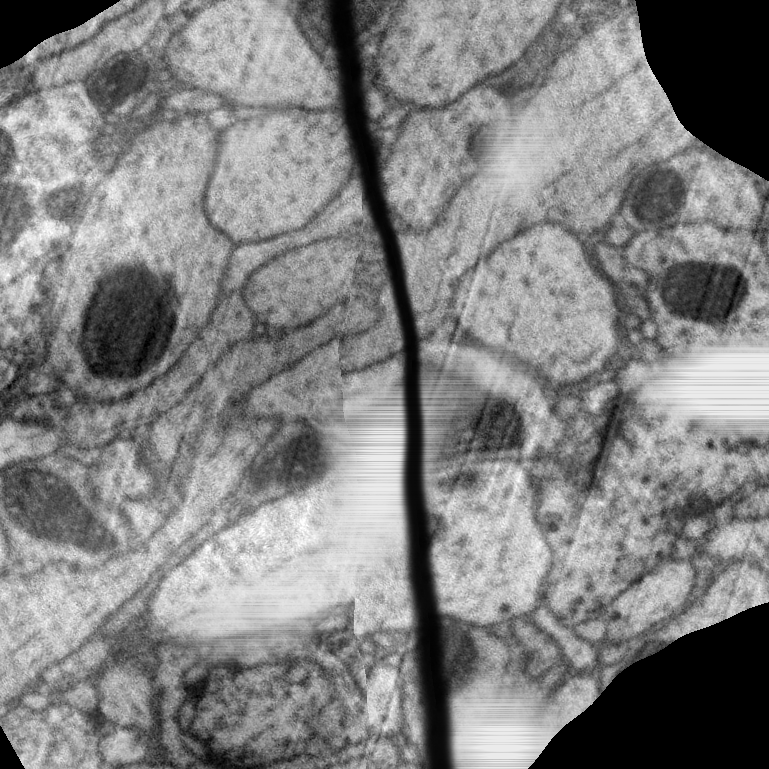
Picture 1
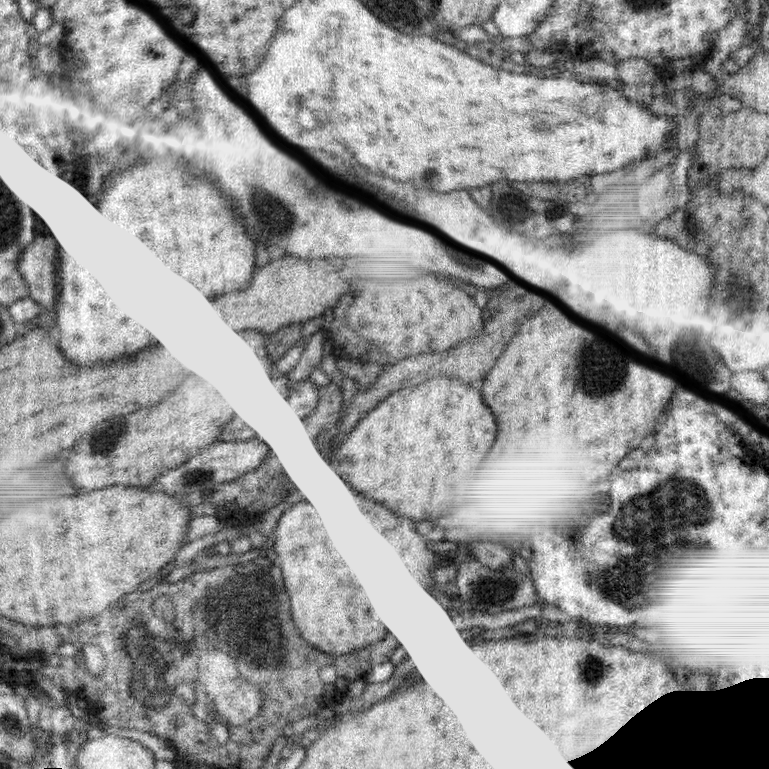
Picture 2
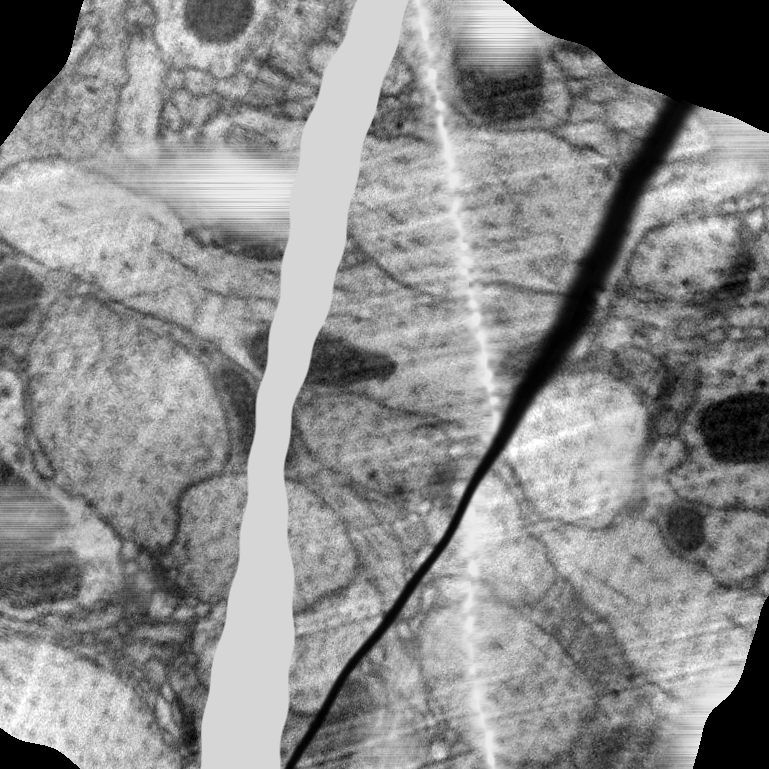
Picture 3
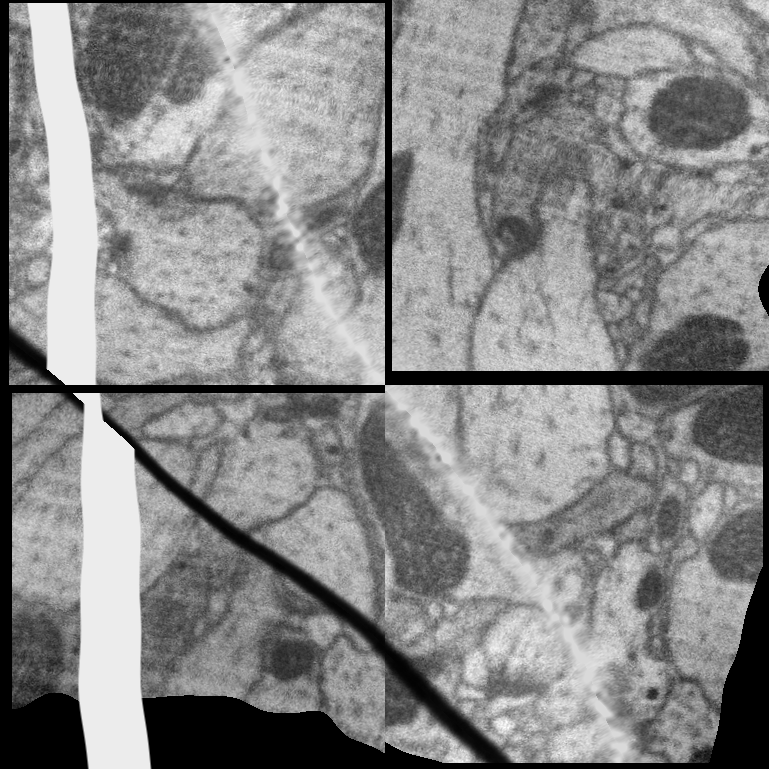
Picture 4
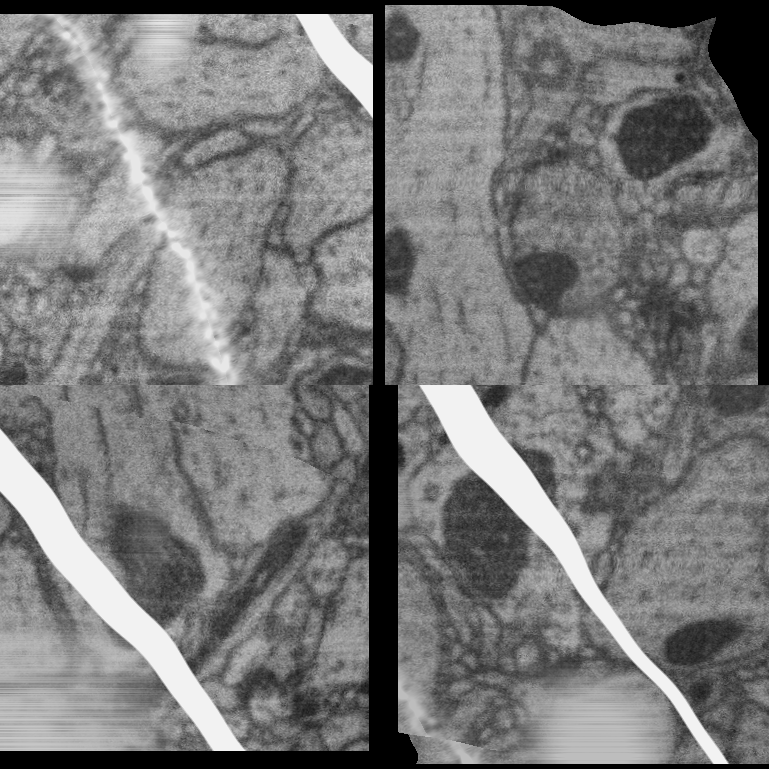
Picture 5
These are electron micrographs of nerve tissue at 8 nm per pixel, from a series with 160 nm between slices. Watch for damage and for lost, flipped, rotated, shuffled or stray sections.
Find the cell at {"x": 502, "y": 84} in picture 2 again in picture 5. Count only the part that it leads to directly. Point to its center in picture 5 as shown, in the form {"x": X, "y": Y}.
{"x": 220, "y": 407}

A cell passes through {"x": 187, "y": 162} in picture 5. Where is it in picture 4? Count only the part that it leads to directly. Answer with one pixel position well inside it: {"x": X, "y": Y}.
{"x": 181, "y": 424}

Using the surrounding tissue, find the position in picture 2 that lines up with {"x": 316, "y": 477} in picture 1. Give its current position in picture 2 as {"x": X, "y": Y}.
{"x": 505, "y": 187}

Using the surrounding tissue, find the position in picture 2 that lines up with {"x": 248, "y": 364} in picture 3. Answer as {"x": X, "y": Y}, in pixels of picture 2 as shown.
{"x": 497, "y": 283}

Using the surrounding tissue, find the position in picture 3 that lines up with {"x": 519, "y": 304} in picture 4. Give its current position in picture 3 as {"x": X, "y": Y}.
{"x": 429, "y": 244}

